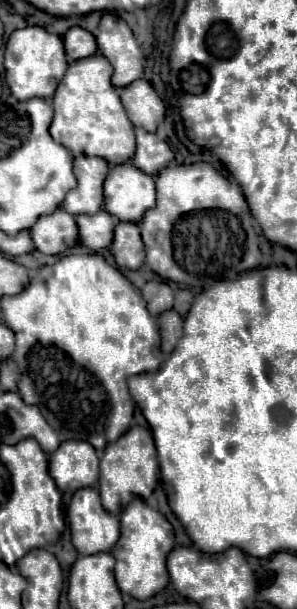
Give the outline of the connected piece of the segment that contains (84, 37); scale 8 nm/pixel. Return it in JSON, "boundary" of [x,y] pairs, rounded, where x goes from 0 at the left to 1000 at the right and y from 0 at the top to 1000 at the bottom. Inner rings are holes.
{"boundary":[[[249,43],[249,46],[236,46],[215,56],[215,79],[222,79],[229,99],[296,95],[296,92],[310,92],[310,89],[330,85],[323,62],[296,49],[283,49],[269,43]]]}

